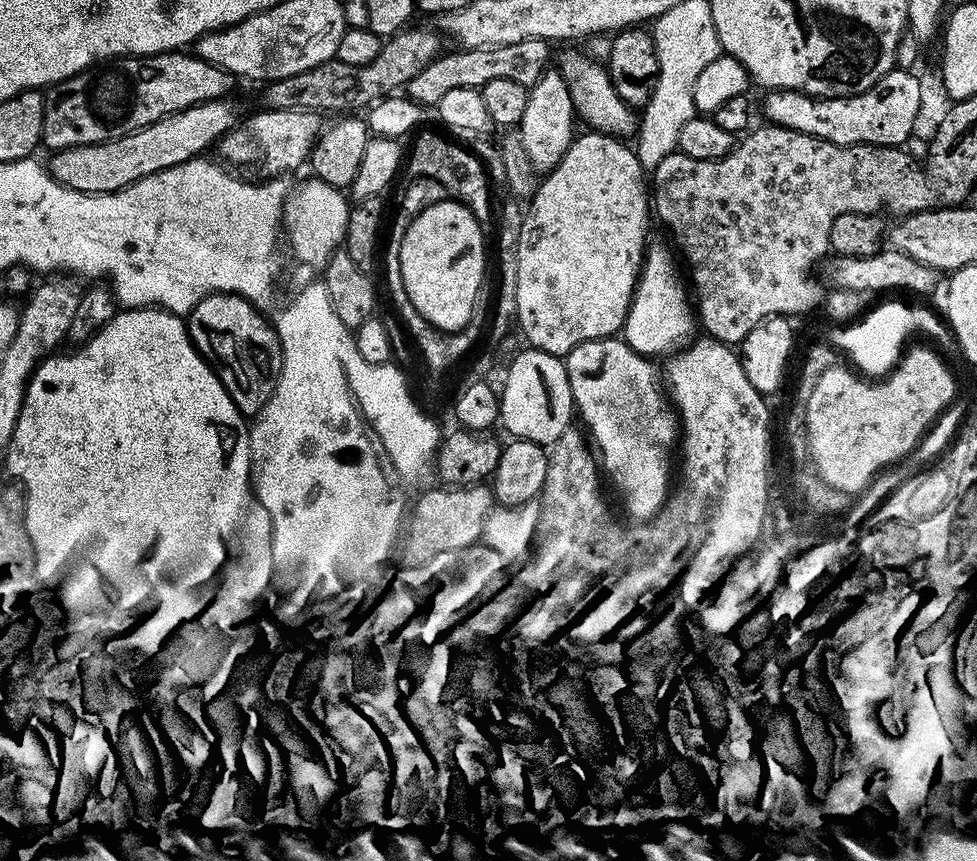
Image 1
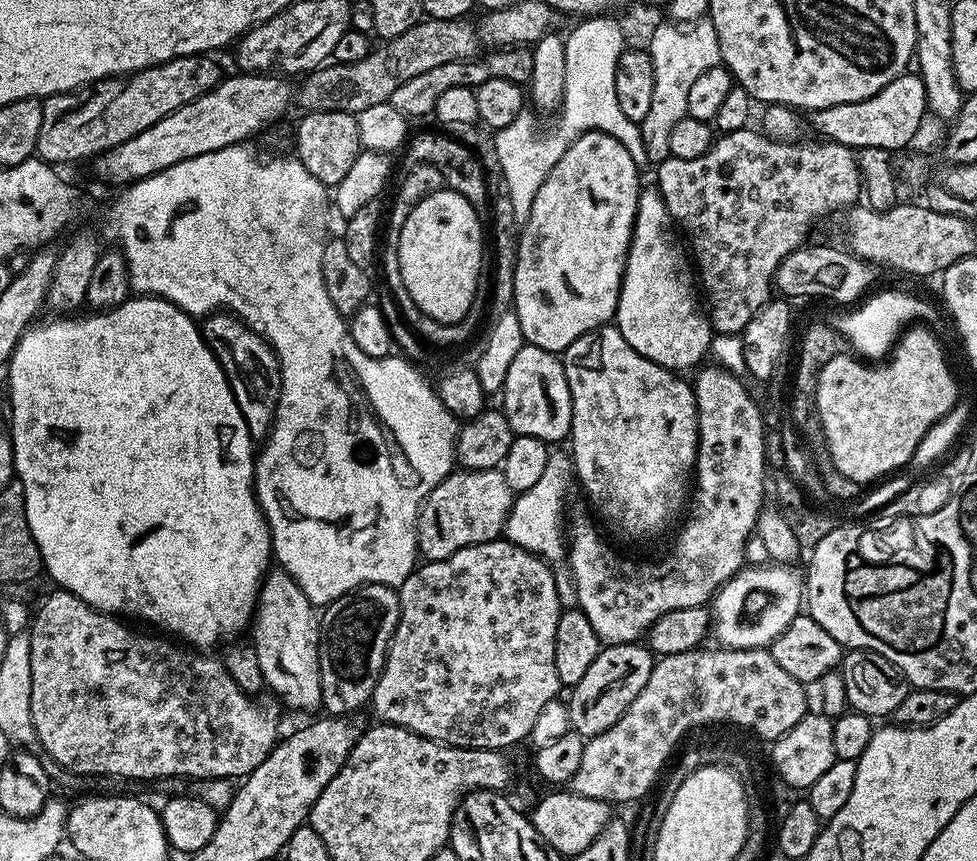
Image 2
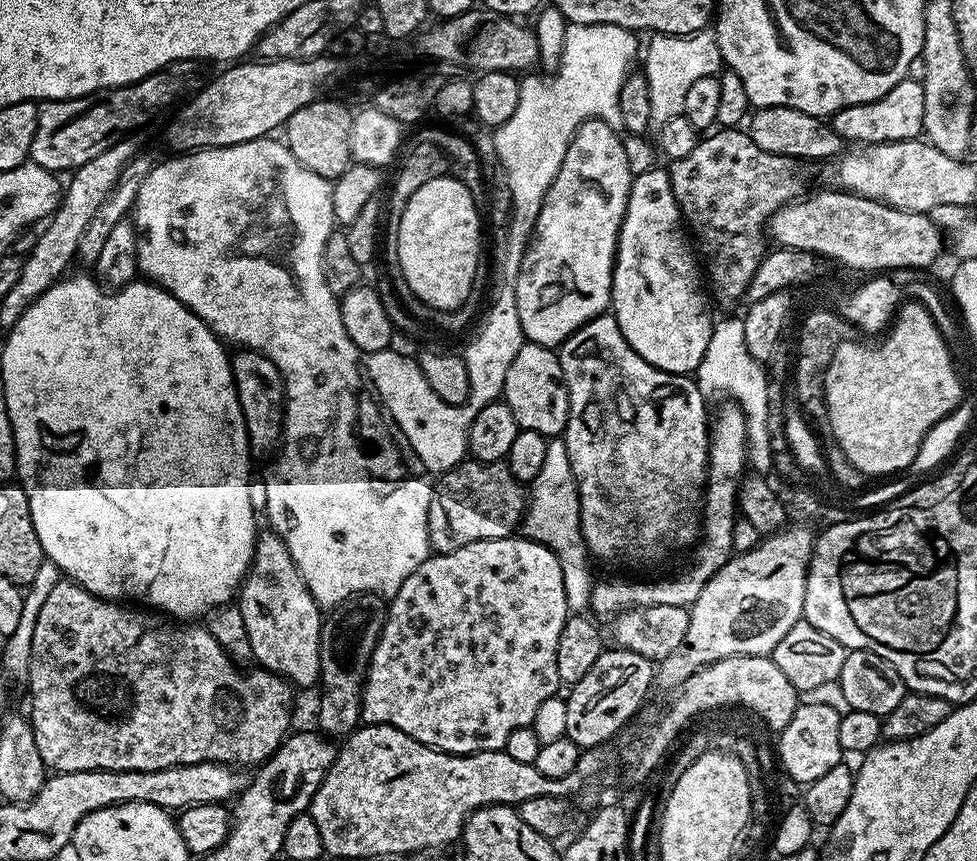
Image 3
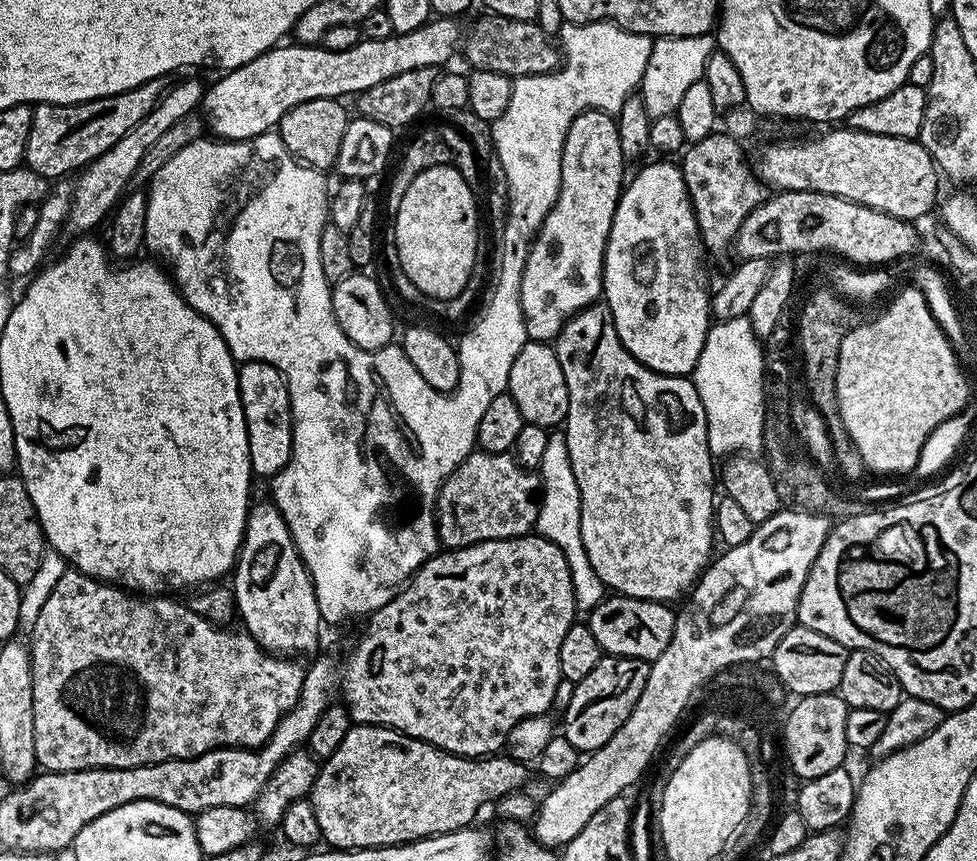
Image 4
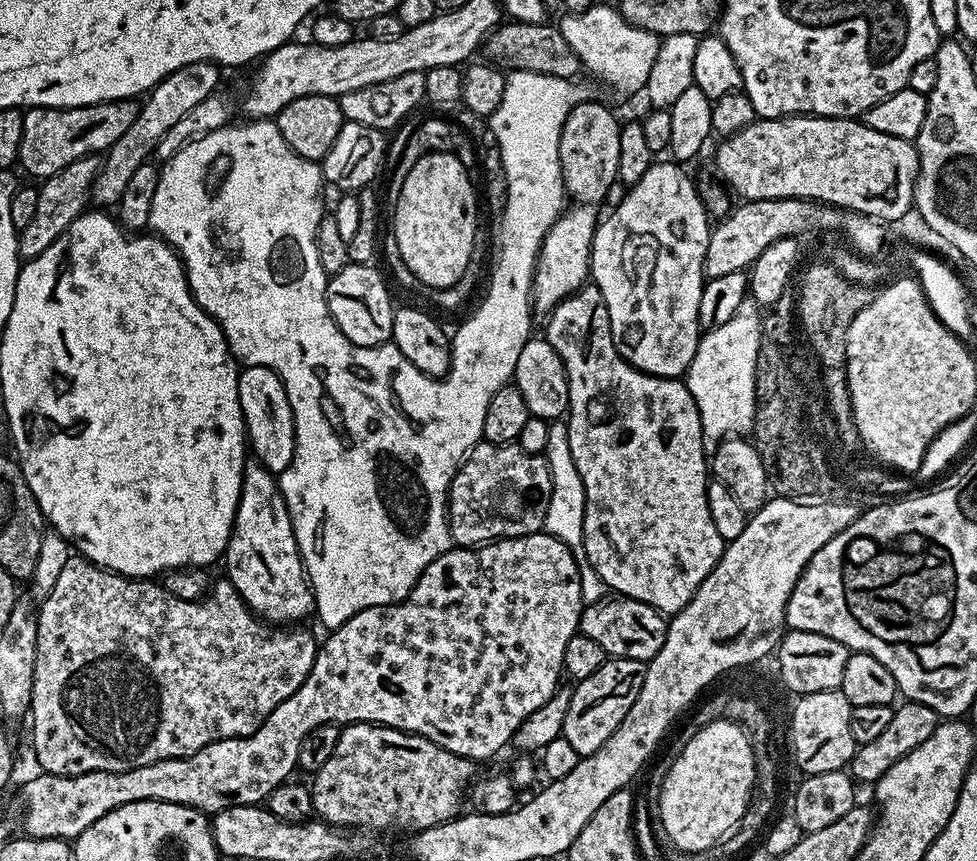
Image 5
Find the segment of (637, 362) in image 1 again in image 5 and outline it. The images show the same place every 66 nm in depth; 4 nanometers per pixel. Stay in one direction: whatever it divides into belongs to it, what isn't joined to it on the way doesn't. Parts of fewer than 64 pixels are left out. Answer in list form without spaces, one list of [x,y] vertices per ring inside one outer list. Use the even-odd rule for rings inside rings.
[[[585,283],[584,287],[567,296],[553,312],[547,313],[546,320],[548,320],[546,338],[550,346],[554,346],[558,358],[562,358],[562,366],[566,370],[568,379],[566,423],[570,454],[574,458],[574,466],[578,466],[578,478],[582,478],[582,490],[586,494],[583,559],[596,571],[598,578],[602,578],[605,589],[611,590],[615,595],[628,596],[638,602],[648,603],[663,614],[678,613],[686,606],[686,602],[690,602],[690,598],[694,598],[698,586],[708,577],[710,570],[714,570],[726,547],[725,540],[720,537],[718,529],[714,526],[714,518],[710,518],[708,505],[710,456],[704,443],[702,418],[698,406],[683,379],[651,376],[649,372],[639,372],[634,365],[626,363],[621,358],[610,334],[610,310],[606,310],[602,290],[598,290],[595,284]]]

